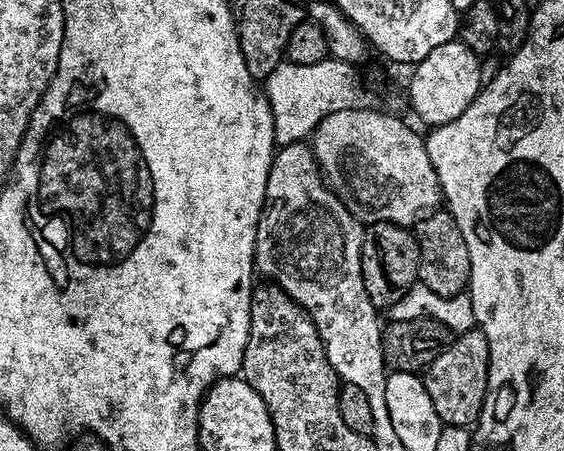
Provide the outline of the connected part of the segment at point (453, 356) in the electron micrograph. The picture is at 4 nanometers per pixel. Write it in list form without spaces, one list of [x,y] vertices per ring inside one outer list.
[[[479,328],[465,330],[457,338],[460,339],[456,343],[453,341],[445,345],[444,351],[423,371],[422,377],[441,423],[445,426],[472,428],[480,420],[484,398],[488,395],[490,344]]]

